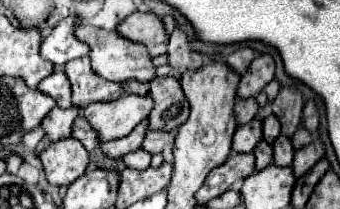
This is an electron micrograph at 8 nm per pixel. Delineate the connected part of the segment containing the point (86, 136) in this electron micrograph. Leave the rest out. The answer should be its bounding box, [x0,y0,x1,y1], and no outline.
[72,117,102,151]

